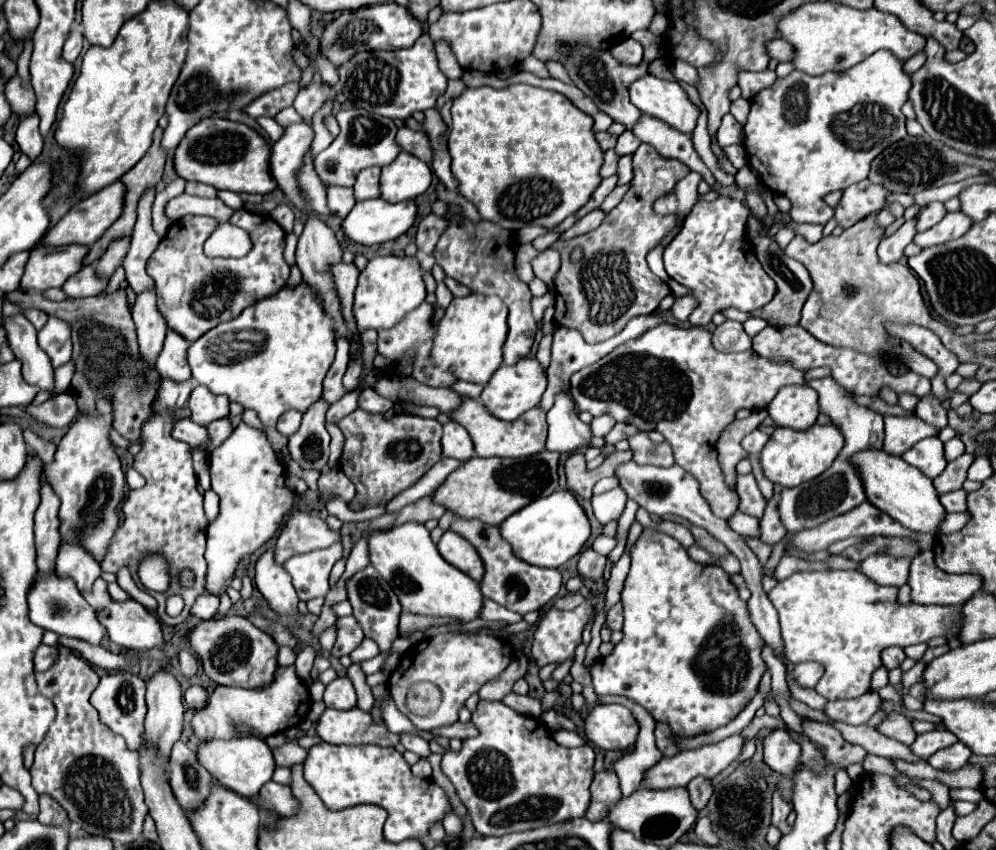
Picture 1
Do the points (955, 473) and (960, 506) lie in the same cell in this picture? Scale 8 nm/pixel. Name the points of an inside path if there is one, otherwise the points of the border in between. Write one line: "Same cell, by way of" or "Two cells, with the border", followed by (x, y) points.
Two cells, with the border (939, 495), (963, 489)

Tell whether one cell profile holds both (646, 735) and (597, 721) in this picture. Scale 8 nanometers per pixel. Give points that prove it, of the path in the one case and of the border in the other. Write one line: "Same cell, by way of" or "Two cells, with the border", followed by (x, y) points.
Two cells, with the border (598, 705), (621, 704), (621, 706), (629, 708), (635, 714), (640, 725), (640, 731), (634, 746)

